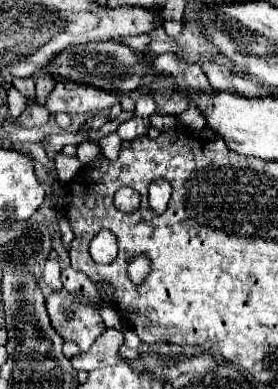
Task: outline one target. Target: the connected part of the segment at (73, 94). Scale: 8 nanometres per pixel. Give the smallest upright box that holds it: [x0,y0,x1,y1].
[46,84,118,114]

